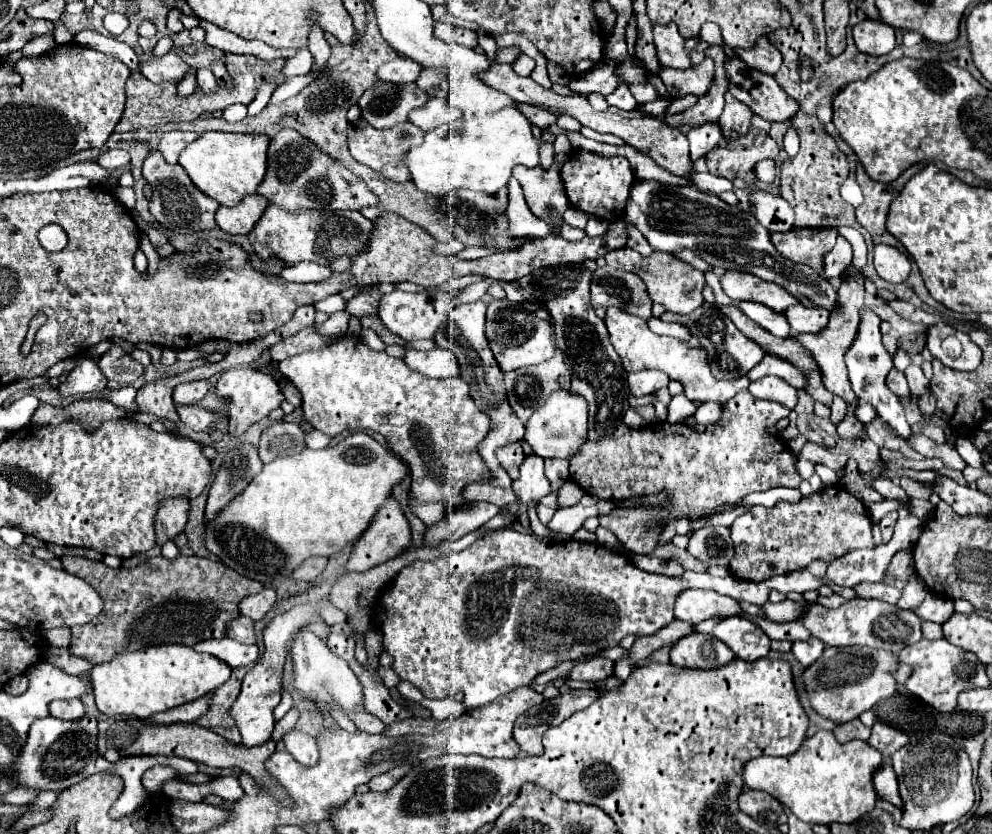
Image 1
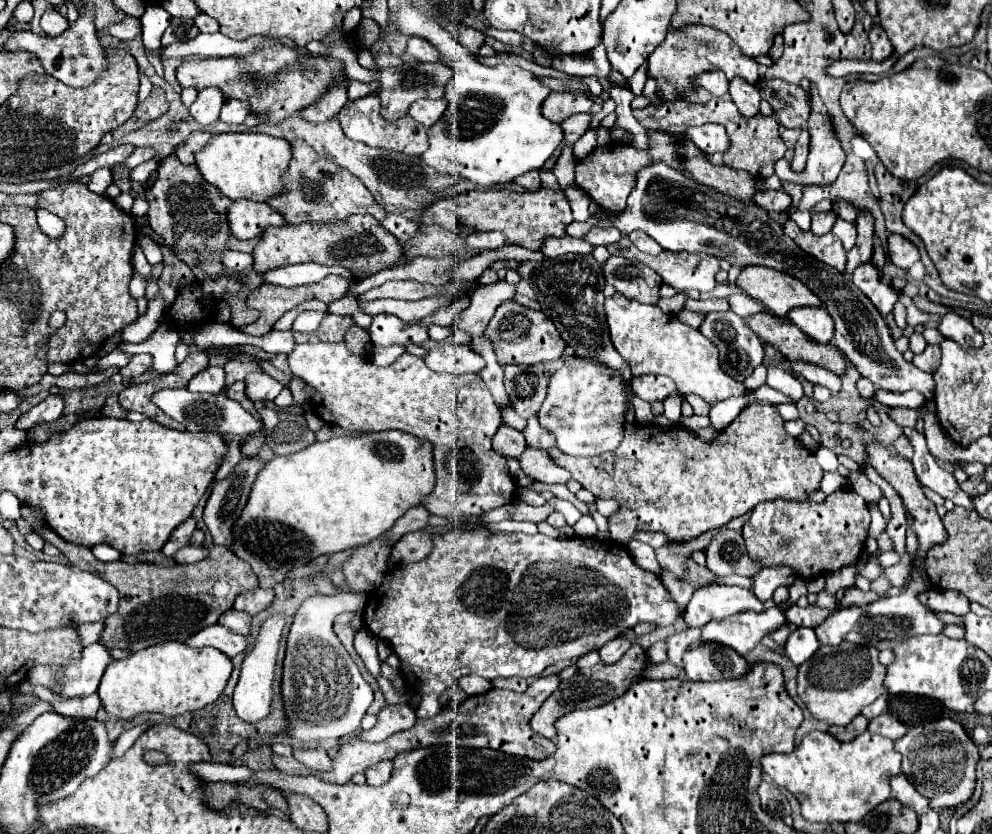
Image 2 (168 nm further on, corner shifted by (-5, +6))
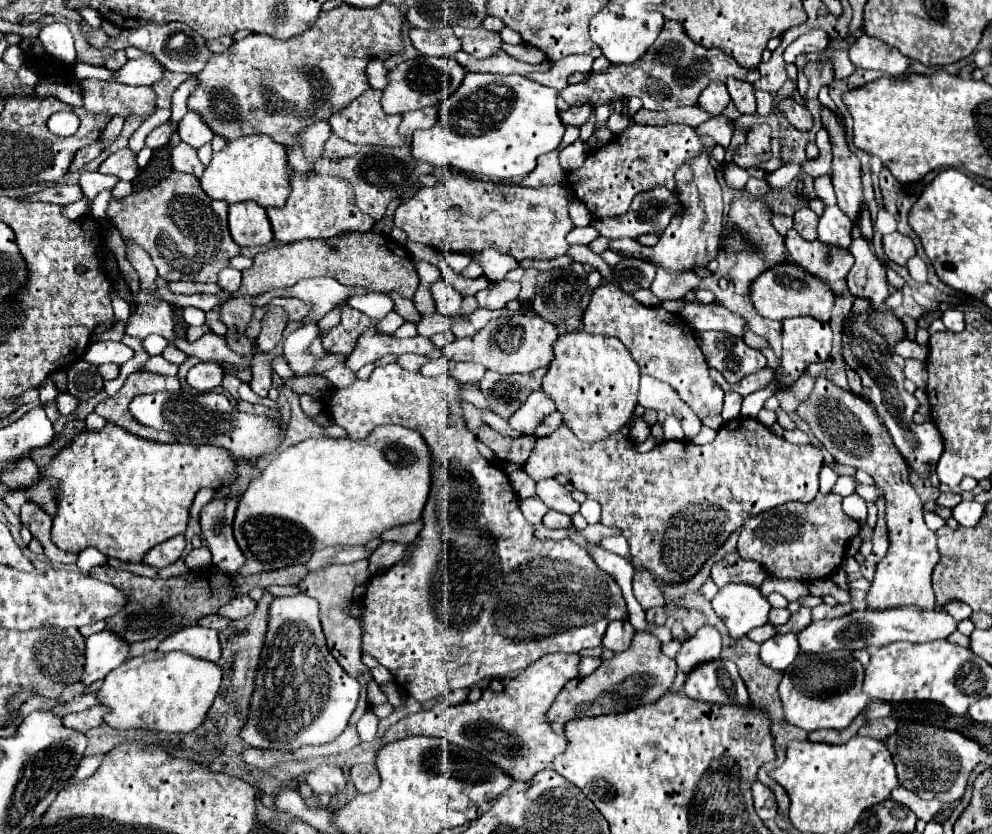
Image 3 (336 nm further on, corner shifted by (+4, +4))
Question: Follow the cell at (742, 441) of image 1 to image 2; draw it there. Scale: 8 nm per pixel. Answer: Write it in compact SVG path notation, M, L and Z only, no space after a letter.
M764 400L748 404L728 428L716 434L714 440L702 440L682 424L662 428L654 422L632 422L624 426L624 440L620 446L602 456L572 458L564 456L556 446L552 446L548 452L558 466L566 468L572 478L596 498L614 498L620 502L620 510L608 518L610 536L618 544L628 542L636 532L664 532L670 540L692 540L706 530L726 524L730 518L750 512L762 500L806 500L808 492L818 490L824 474L814 458L814 452L804 448L784 430L784 420L778 414L778 406Z

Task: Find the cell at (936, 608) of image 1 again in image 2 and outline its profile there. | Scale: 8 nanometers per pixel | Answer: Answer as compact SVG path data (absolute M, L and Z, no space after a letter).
M930 590L930 592L924 592L918 596L922 604L926 604L928 608L936 610L936 612L950 612L950 614L956 614L956 616L964 616L970 612L970 602L964 594L960 592L954 592L954 590Z

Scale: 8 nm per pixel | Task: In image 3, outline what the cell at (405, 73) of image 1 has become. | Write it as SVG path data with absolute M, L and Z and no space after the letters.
M413 28L409 36L413 46L423 56L453 56L457 50L461 50L461 40L453 34L451 28L441 28L437 32Z

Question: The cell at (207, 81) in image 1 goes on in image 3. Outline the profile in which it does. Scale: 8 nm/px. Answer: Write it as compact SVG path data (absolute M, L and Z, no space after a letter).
M187 112L183 116L183 120L179 122L179 136L181 142L189 144L195 150L199 150L203 144L209 144L213 140L213 132L195 112Z

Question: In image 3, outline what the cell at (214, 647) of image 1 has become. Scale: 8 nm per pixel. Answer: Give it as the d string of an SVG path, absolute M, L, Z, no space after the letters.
M197 624L171 634L169 638L165 638L157 646L157 650L163 652L163 654L179 650L179 652L185 652L185 654L191 654L195 658L203 658L203 660L209 660L209 662L217 662L219 656L221 656L217 630L203 628L203 626L197 626Z

